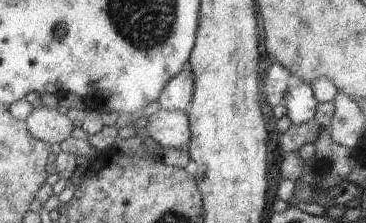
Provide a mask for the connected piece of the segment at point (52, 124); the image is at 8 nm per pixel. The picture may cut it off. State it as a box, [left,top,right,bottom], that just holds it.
[27,107,77,145]

